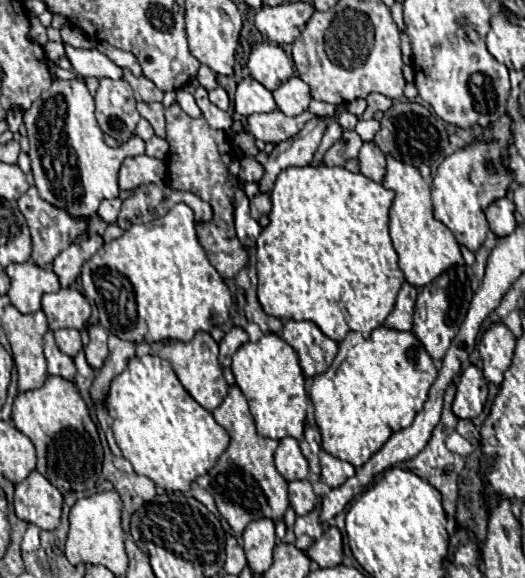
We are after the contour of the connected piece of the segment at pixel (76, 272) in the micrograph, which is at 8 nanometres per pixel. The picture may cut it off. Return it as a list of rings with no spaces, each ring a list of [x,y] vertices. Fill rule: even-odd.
[[[92,234],[86,236],[86,240],[82,240],[82,244],[70,244],[66,250],[62,250],[54,262],[52,262],[52,270],[56,272],[56,276],[60,278],[62,288],[68,288],[76,282],[76,278],[80,276],[82,264],[98,250],[102,248],[102,236],[100,234]]]

